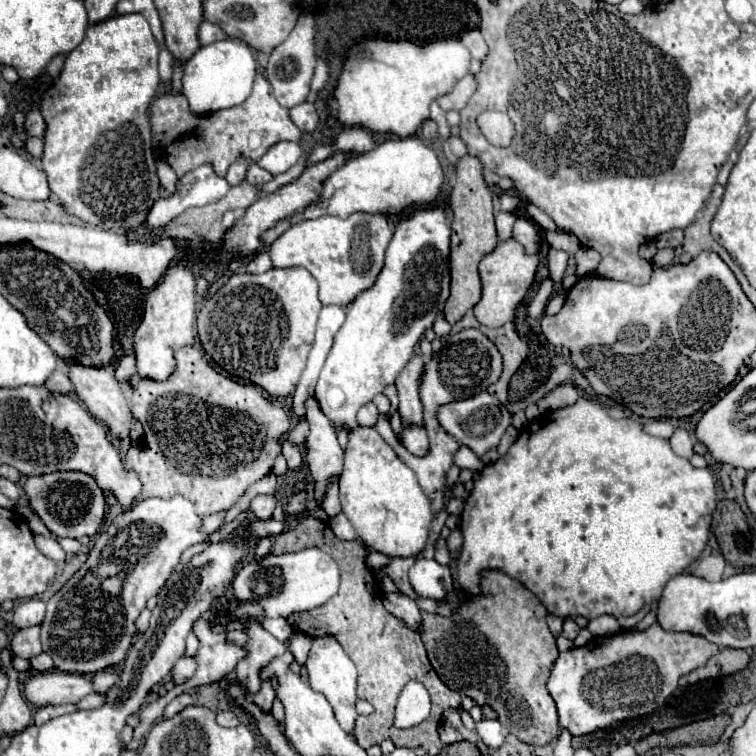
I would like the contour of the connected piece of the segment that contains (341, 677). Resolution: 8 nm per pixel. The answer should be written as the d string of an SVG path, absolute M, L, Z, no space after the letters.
M326 635L326 637L316 637L312 641L312 649L308 653L308 659L306 659L306 667L308 667L308 677L310 677L310 687L314 691L320 691L324 693L324 697L330 701L330 705L334 707L336 711L336 719L338 723L342 725L344 731L352 733L354 729L354 721L358 717L356 709L354 709L354 703L356 703L356 667L354 663L350 661L350 657L344 653L342 645L332 637L332 635Z

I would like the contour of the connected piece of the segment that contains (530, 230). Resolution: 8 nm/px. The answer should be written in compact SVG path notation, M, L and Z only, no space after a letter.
M516 219L514 223L514 235L512 235L518 243L524 245L524 249L528 253L536 253L538 247L540 247L540 235L538 235L538 229L532 221L528 219Z

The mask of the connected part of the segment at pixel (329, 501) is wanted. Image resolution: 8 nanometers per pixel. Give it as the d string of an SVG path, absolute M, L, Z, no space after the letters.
M336 479L330 481L330 487L328 487L328 493L326 493L326 501L320 505L328 517L336 517L340 513L340 499L338 499L338 485L336 485Z

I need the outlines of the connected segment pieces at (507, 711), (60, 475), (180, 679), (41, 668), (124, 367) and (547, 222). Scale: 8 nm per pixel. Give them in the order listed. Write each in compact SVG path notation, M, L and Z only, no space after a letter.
M486 571L482 575L482 595L468 597L452 617L440 617L422 613L422 641L428 651L428 659L438 677L454 691L472 697L478 705L490 705L502 725L520 727L508 729L520 741L530 745L548 745L560 733L556 703L546 689L550 669L558 657L556 639L546 625L546 609L534 593L530 593L520 581L508 577L502 571Z
M58 471L40 477L28 477L24 491L28 495L30 505L44 521L44 525L58 537L72 537L72 539L82 539L84 535L92 537L102 527L104 509L106 509L104 493L96 485L96 481L86 473Z
M182 657L174 669L172 669L172 681L176 685L182 685L184 681L188 681L192 675L196 673L196 661L192 657Z
M40 653L40 655L36 655L36 657L30 657L28 661L30 661L30 665L32 665L38 673L44 673L44 671L52 671L52 669L56 669L52 657L48 657L46 653Z
M126 355L118 361L118 367L116 367L116 379L120 383L126 383L128 377L136 377L136 363L134 363L134 355Z
M530 203L530 205L526 207L526 211L528 211L528 215L530 215L530 217L532 217L532 219L534 219L534 221L536 221L536 223L542 227L542 229L556 231L554 221L552 221L552 219L550 219L550 217L548 217L548 215L542 211L542 209L538 209L536 205L532 205L532 203Z

